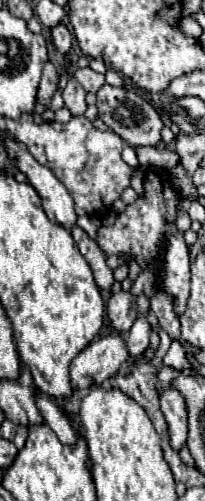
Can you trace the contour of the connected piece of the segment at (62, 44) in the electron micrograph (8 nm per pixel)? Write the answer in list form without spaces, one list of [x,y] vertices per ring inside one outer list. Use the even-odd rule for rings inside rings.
[[[58,24],[58,26],[52,28],[52,40],[54,40],[54,46],[62,54],[66,54],[70,50],[70,46],[72,46],[72,34],[68,32],[68,28],[64,24]]]

